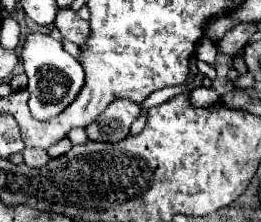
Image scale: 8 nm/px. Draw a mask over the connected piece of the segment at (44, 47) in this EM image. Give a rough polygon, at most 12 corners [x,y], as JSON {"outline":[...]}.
{"outline":[[25,37],[29,109],[61,113],[81,91],[85,71],[59,41]]}

